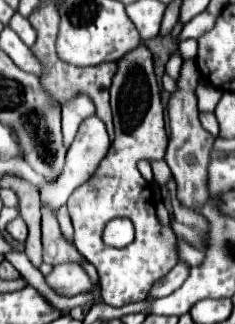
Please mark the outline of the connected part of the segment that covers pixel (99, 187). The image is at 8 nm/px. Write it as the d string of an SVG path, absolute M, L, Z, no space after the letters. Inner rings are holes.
M144 41L116 61L116 75L110 87L110 107L116 127L114 143L102 159L98 171L90 177L90 181L74 189L66 205L74 225L74 245L100 275L102 301L112 307L122 307L144 299L152 283L164 277L178 263L174 233L158 221L152 185L136 169L136 161L140 159L162 159L168 143L160 87L154 75L152 53ZM116 217L128 217L136 229L136 239L122 249L106 247L100 239L104 225Z

